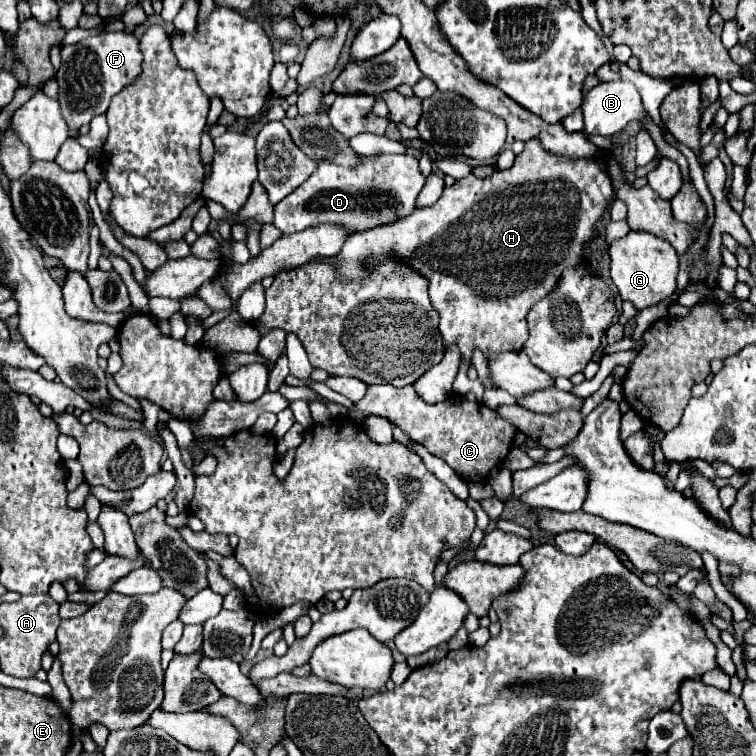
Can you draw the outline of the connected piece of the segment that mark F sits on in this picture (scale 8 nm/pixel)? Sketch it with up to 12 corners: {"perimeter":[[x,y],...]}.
{"perimeter":[[106,31],[62,47],[70,129],[106,113],[140,75],[138,37]]}

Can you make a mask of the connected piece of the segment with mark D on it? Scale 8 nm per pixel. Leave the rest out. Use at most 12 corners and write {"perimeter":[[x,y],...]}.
{"perimeter":[[414,155],[322,163],[274,207],[282,235],[396,223],[426,183]]}

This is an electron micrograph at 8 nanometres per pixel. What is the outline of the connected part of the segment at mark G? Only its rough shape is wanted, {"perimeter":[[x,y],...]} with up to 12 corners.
{"perimeter":[[650,233],[610,243],[610,277],[636,309],[676,289],[678,253]]}

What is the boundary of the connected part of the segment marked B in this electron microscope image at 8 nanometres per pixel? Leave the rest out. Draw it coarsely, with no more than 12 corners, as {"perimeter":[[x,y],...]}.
{"perimeter":[[632,83],[592,87],[582,101],[586,135],[616,135],[646,113]]}

